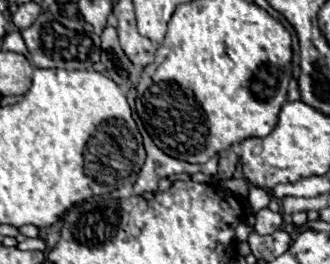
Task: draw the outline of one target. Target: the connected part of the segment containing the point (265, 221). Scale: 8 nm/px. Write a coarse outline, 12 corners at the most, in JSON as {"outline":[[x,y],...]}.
{"outline":[[270,209],[256,213],[254,231],[260,235],[274,233],[282,215]]}

